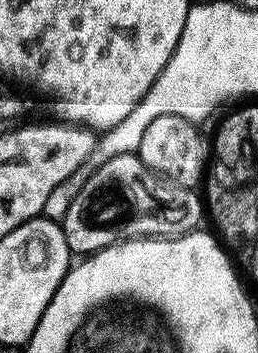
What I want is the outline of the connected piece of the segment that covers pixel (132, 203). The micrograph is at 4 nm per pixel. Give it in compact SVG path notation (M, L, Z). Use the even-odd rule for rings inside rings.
M136 154L116 156L90 171L63 221L70 253L92 254L125 240L148 240L185 236L203 220L203 200L194 189L160 188Z

